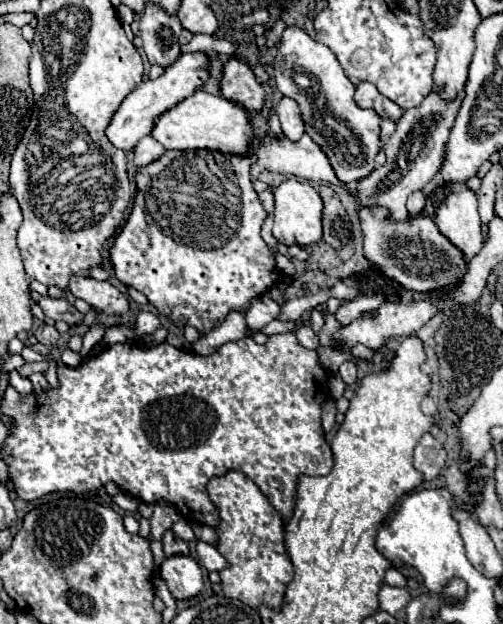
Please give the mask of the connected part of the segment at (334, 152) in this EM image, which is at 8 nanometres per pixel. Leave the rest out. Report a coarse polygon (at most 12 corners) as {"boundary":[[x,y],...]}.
{"boundary":[[287,27],[277,89],[341,183],[373,173],[381,117],[329,47]]}

